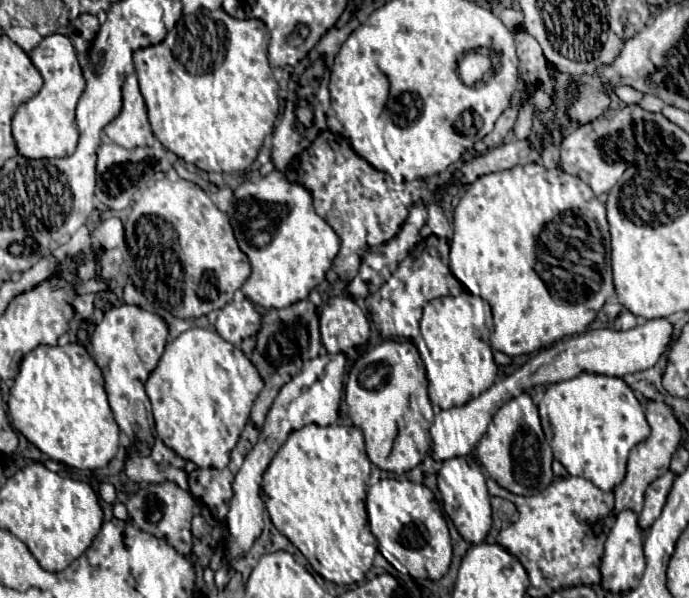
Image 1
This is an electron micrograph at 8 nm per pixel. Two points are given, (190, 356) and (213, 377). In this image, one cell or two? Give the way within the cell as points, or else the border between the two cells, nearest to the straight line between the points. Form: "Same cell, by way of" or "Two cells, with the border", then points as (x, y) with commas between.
Same cell, by way of (210, 373)

